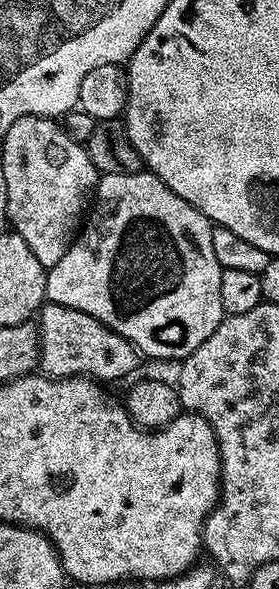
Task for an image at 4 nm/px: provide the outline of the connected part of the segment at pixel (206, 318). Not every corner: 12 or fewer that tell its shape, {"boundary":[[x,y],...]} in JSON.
{"boundary":[[98,181],[46,300],[181,362],[224,318],[203,212]]}

